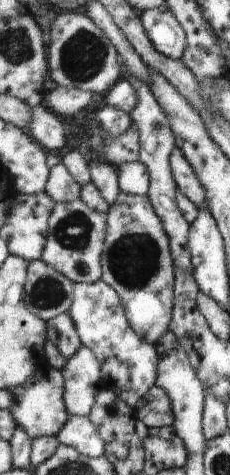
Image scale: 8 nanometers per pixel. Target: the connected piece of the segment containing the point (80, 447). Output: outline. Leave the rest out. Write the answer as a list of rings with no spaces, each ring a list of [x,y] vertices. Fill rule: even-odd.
[[[69,416],[55,437],[60,444],[74,447],[81,455],[92,458],[104,455],[105,442],[88,416]]]

